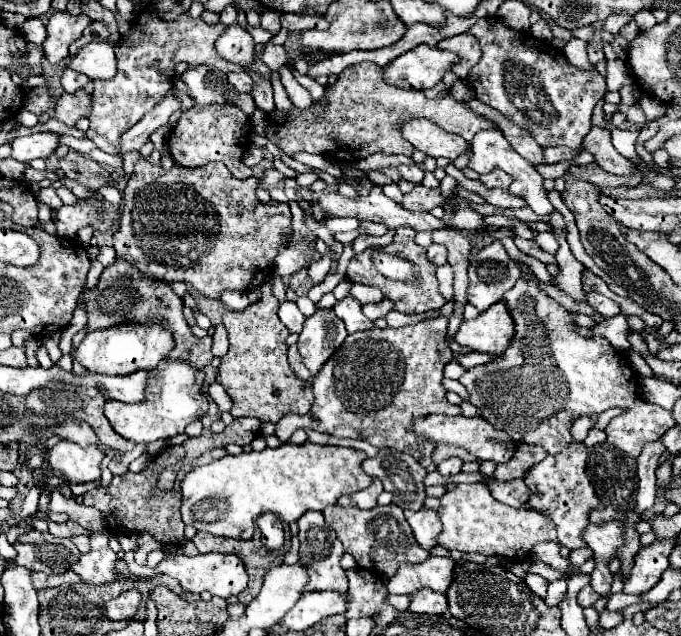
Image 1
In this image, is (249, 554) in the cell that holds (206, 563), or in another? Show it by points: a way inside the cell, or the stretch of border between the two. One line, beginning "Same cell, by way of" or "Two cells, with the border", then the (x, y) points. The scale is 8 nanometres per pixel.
Two cells, with the border (217, 552), (234, 553), (244, 563), (246, 572), (249, 576), (249, 582), (246, 586), (246, 589), (243, 592), (240, 592), (238, 596)

